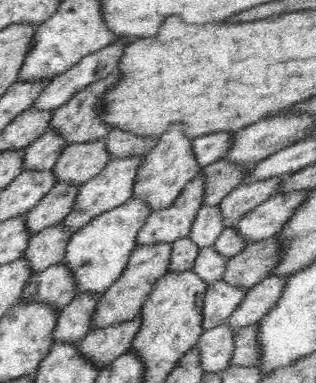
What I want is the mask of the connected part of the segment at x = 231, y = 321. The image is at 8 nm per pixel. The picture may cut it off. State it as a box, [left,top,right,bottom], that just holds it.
[225,275,287,330]

